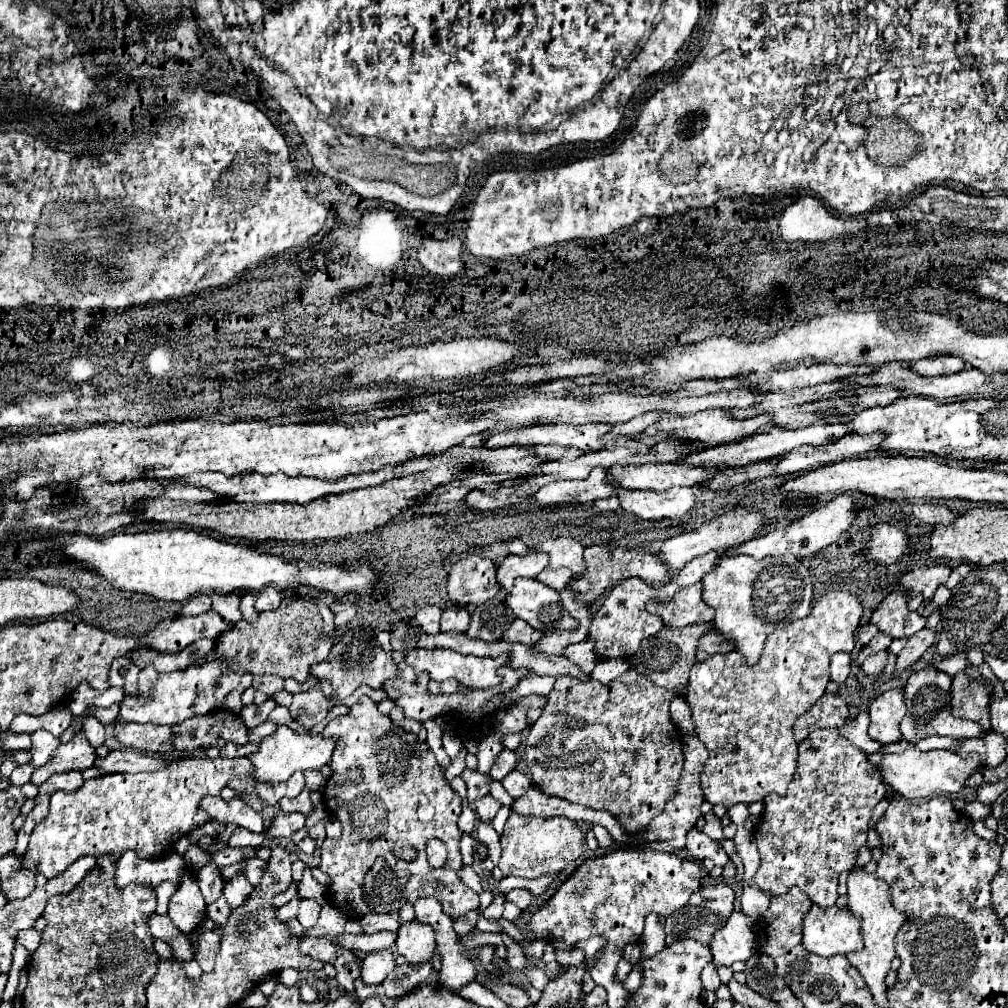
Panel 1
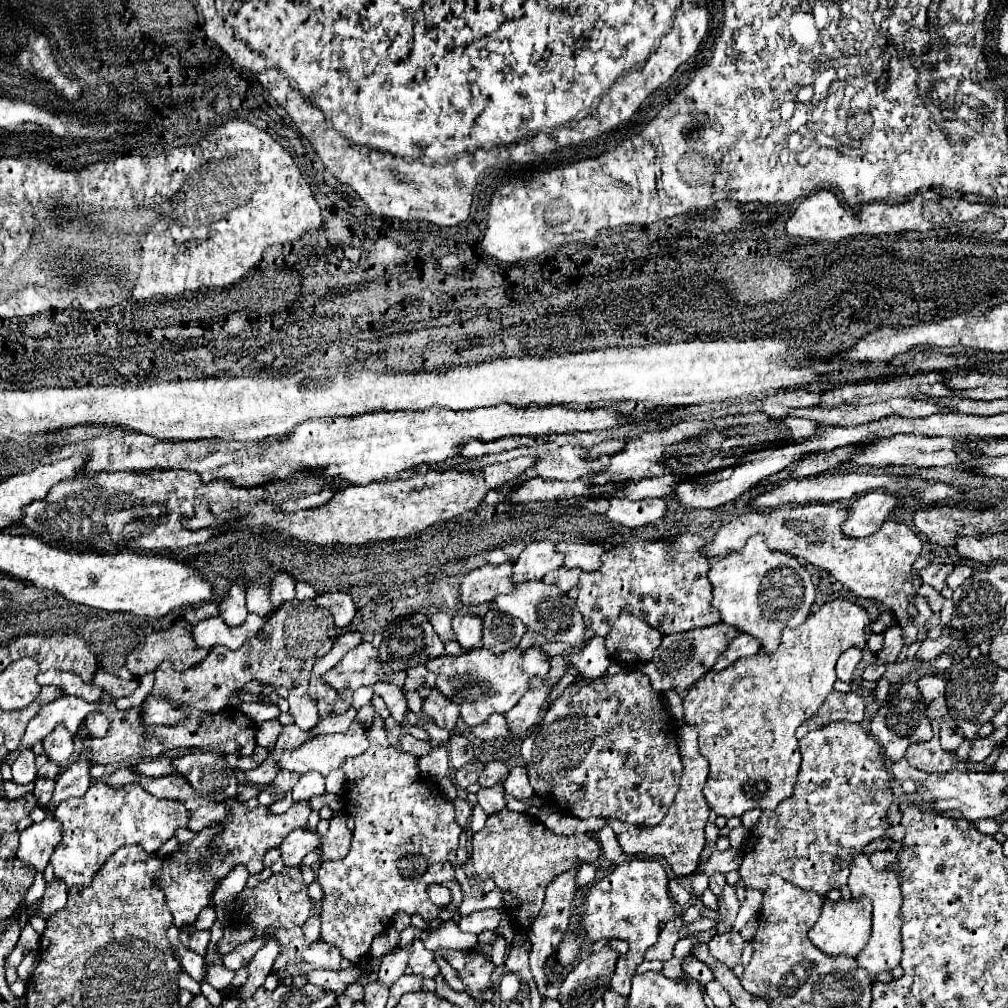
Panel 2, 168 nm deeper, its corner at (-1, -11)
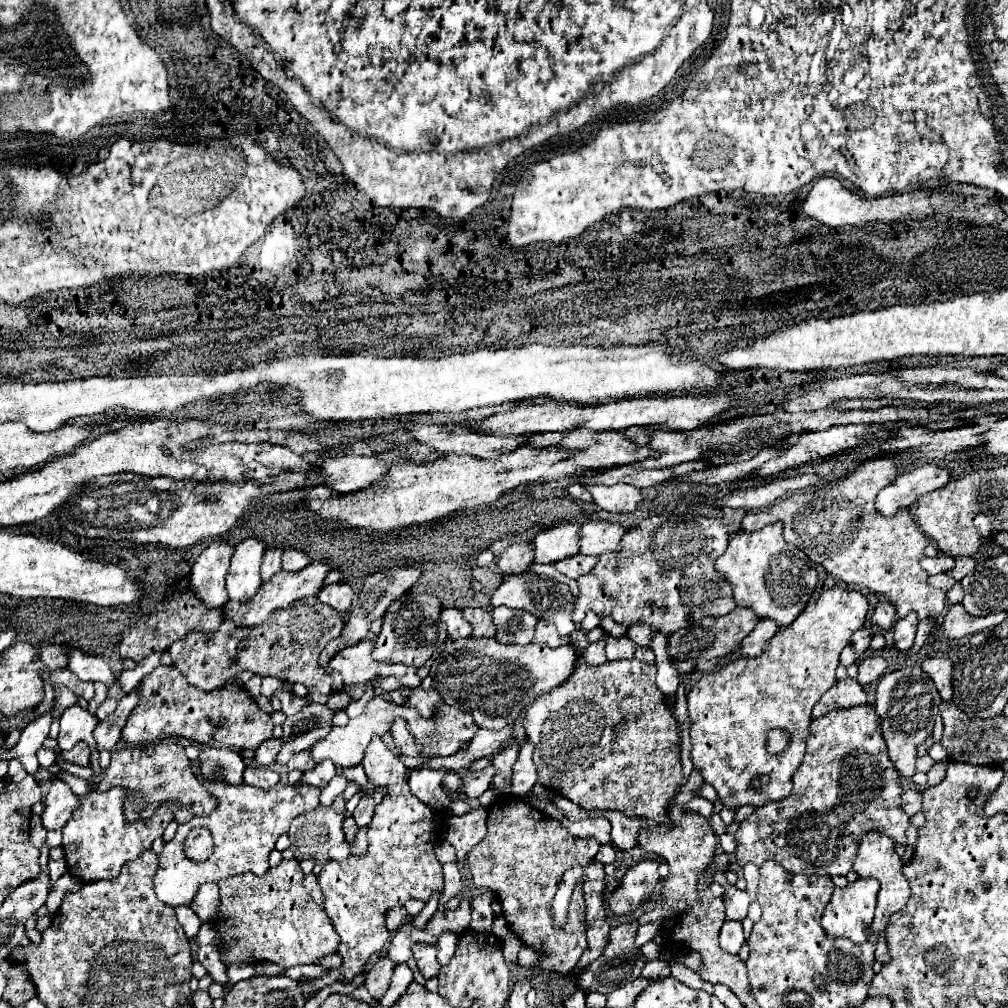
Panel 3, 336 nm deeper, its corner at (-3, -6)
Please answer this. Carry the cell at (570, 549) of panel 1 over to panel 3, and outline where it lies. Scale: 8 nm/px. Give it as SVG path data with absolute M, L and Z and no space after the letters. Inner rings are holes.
M590 520L590 534L578 534L580 554L600 556L602 552L618 552L624 532L626 528L620 524Z

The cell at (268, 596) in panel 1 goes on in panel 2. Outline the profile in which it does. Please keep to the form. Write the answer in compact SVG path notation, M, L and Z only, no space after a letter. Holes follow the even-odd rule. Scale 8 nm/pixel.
M276 573L272 581L272 595L270 595L272 605L280 607L286 601L294 599L294 587L296 587L296 581L288 573Z

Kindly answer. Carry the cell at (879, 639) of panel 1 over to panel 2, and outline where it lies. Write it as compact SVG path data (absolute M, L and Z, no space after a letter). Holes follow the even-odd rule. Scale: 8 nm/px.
M892 625L892 627L884 633L884 647L882 647L882 651L878 653L878 661L880 661L880 663L894 663L902 647L904 647L902 629L900 629L900 625Z

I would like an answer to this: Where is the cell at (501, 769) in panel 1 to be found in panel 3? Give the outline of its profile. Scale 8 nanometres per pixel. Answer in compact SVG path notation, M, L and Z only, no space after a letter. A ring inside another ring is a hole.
M492 764L480 772L472 772L472 774L462 776L462 782L464 782L462 794L466 794L468 798L478 798L482 792L486 792L490 788L492 778L494 778L494 766Z

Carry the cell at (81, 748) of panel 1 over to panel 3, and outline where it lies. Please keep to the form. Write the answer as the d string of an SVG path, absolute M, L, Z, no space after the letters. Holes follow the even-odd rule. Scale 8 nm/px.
M158 666L142 678L138 690L138 706L122 728L122 742L126 744L154 744L164 738L182 736L204 746L256 750L264 740L272 738L274 724L270 714L262 712L244 688L224 686L214 692L202 692L188 684L174 666Z

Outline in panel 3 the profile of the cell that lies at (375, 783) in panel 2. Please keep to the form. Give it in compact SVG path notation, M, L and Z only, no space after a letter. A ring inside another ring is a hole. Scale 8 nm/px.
M374 738L366 748L362 766L366 770L368 782L378 782L386 788L386 796L376 806L372 822L366 826L368 852L360 858L346 858L342 862L328 860L322 864L318 884L324 892L324 910L340 936L340 956L344 964L338 970L330 970L328 976L310 980L302 984L304 996L314 996L320 988L330 986L338 980L350 982L358 972L362 972L368 958L388 944L386 912L394 906L402 906L408 900L428 902L434 892L444 892L442 864L434 854L434 844L442 838L446 828L446 812L436 812L422 800L418 800L408 786L408 768L400 758L396 758L388 746Z

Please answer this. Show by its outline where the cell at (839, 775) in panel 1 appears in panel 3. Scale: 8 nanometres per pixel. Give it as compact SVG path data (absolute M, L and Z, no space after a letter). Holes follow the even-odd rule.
M840 708L818 720L812 720L806 746L804 760L792 778L792 794L780 802L764 804L750 818L740 822L740 830L736 832L738 848L734 854L738 866L748 862L760 866L766 860L774 860L792 874L846 876L852 870L862 836L882 832L892 836L894 842L906 844L908 816L900 808L900 774L888 758L886 742L882 738L882 724L874 708Z

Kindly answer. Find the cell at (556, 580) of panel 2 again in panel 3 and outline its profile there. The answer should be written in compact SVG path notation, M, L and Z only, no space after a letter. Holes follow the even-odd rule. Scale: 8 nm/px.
M576 554L576 556L570 556L570 558L562 560L562 562L556 562L554 568L556 568L558 572L562 572L564 576L576 580L578 576L590 572L596 562L598 562L596 556L582 556L582 554Z

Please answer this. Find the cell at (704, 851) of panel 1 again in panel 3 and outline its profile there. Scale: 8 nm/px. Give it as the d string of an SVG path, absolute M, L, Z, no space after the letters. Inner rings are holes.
M720 880L718 884L722 884L724 890L726 890L722 894L722 900L724 900L724 906L726 906L726 920L744 920L748 906L750 906L748 894L744 890L738 890L736 886L728 884L726 880Z

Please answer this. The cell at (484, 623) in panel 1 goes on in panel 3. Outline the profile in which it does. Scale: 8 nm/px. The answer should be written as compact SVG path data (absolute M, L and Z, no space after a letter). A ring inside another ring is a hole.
M498 606L492 610L496 624L496 640L504 644L530 644L534 638L536 618L524 610L510 610Z

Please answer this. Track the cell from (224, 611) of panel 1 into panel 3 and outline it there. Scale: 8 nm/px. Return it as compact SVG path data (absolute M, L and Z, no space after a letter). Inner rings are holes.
M254 538L240 542L230 560L226 590L230 600L246 604L260 588L260 562L266 546Z

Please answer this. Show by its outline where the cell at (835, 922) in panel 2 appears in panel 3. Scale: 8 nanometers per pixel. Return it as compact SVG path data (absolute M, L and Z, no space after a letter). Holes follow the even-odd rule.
M858 878L856 882L844 886L844 888L834 888L834 894L824 908L822 914L822 928L830 938L848 938L854 944L864 944L866 942L866 928L874 920L874 908L876 908L876 894L878 894L878 880L874 878Z

